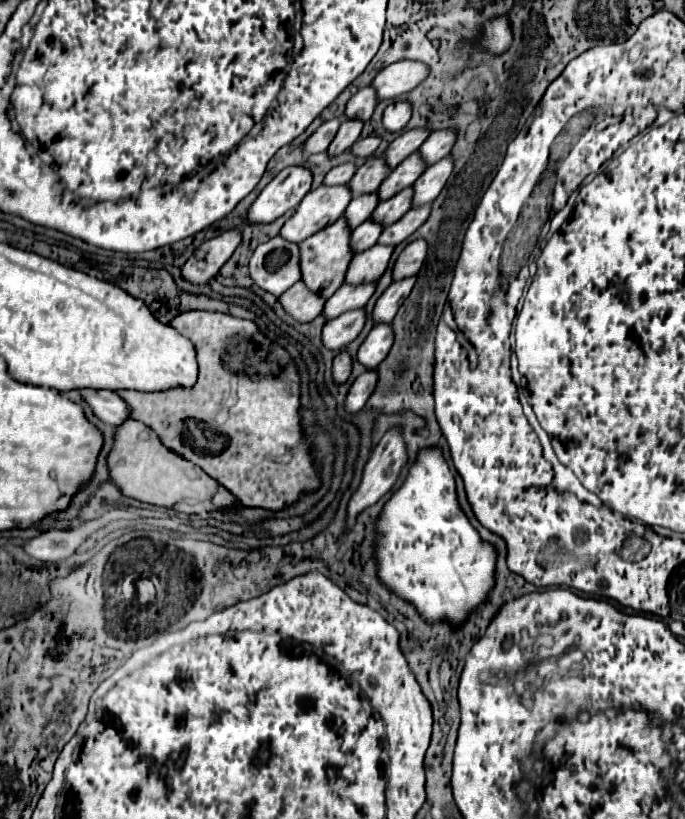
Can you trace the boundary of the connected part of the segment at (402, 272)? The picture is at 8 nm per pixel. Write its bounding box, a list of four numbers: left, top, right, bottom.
[392,240,426,282]

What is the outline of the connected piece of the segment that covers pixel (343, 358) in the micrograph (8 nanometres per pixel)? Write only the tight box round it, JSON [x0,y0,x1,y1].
[332,352,352,384]

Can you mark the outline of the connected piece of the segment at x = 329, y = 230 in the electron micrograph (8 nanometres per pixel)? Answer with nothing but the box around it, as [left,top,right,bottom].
[300,218,352,298]

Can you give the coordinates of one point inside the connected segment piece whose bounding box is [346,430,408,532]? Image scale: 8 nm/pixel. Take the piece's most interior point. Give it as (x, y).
(380, 473)

